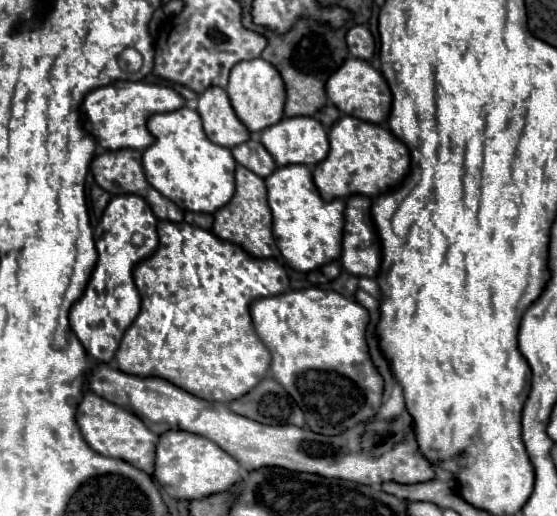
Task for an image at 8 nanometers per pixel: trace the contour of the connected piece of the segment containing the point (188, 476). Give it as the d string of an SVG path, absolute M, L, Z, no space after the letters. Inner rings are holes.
M169 430L159 436L153 478L169 496L177 500L195 500L229 490L233 484L241 480L241 474L237 460L231 458L219 446L215 446L215 442L191 432Z

